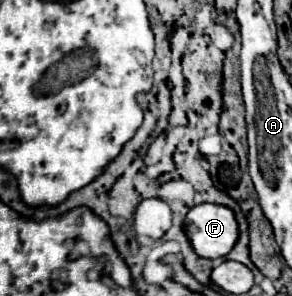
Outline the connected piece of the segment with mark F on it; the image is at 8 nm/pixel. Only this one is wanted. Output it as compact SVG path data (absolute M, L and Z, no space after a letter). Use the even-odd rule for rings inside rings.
M217 204L193 206L185 216L185 234L199 258L221 258L231 252L239 230L229 208Z

